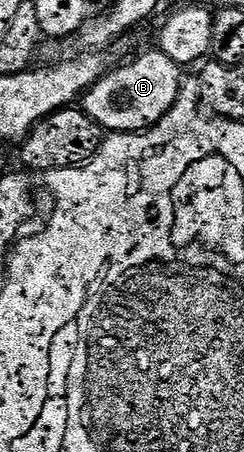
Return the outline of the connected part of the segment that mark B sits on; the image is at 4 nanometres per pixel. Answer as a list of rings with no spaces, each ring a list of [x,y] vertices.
[[[159,51],[145,53],[118,69],[102,72],[101,78],[85,92],[83,108],[96,125],[110,134],[144,133],[171,111],[183,84],[182,66],[175,64]]]

